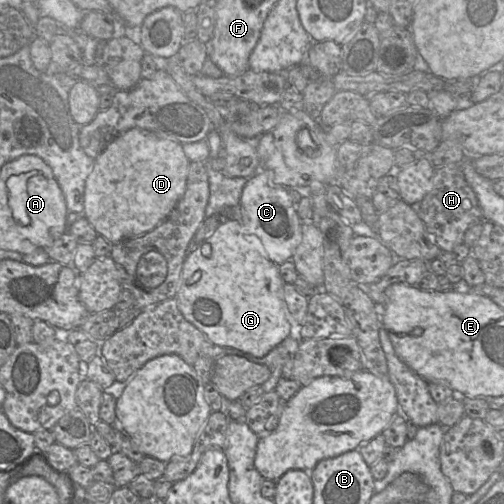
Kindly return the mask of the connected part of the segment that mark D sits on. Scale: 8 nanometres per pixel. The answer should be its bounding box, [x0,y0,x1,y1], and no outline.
[83,128,190,244]

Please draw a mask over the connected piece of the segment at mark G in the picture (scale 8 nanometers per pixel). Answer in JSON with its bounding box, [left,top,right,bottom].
[175,219,291,358]

